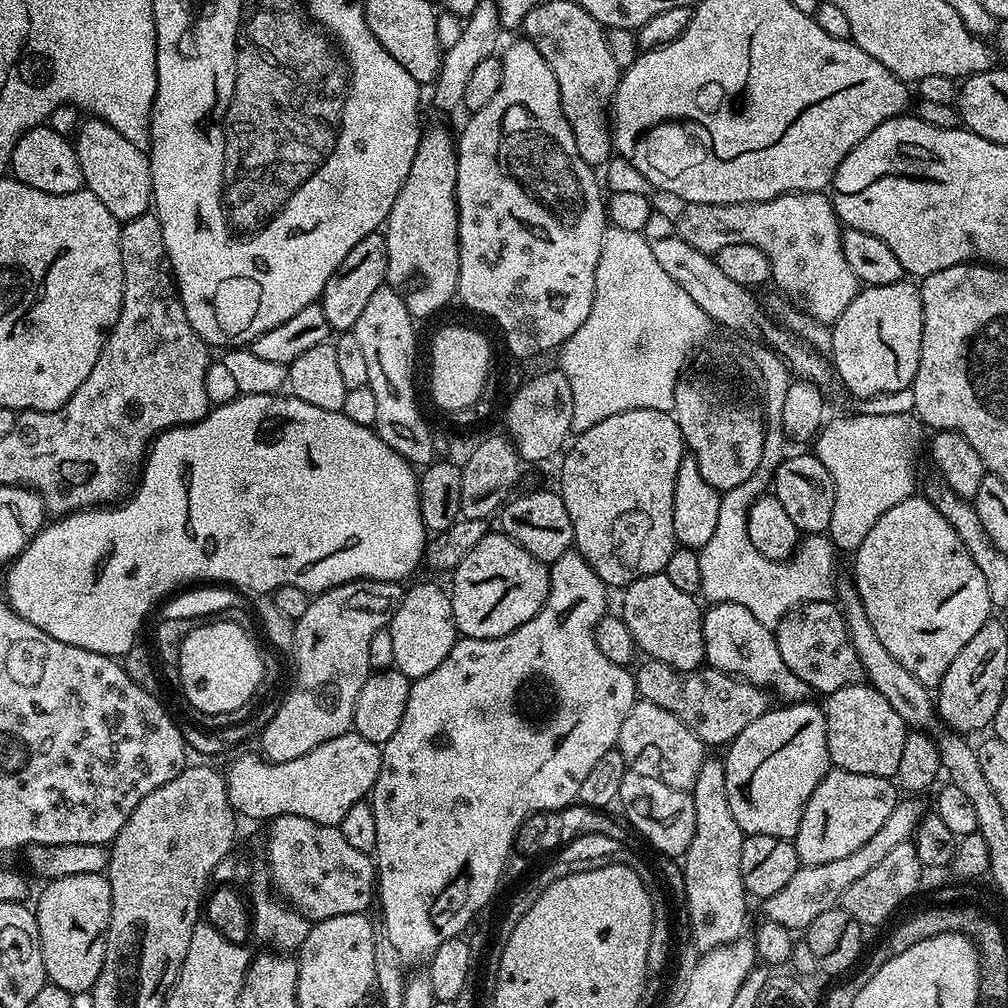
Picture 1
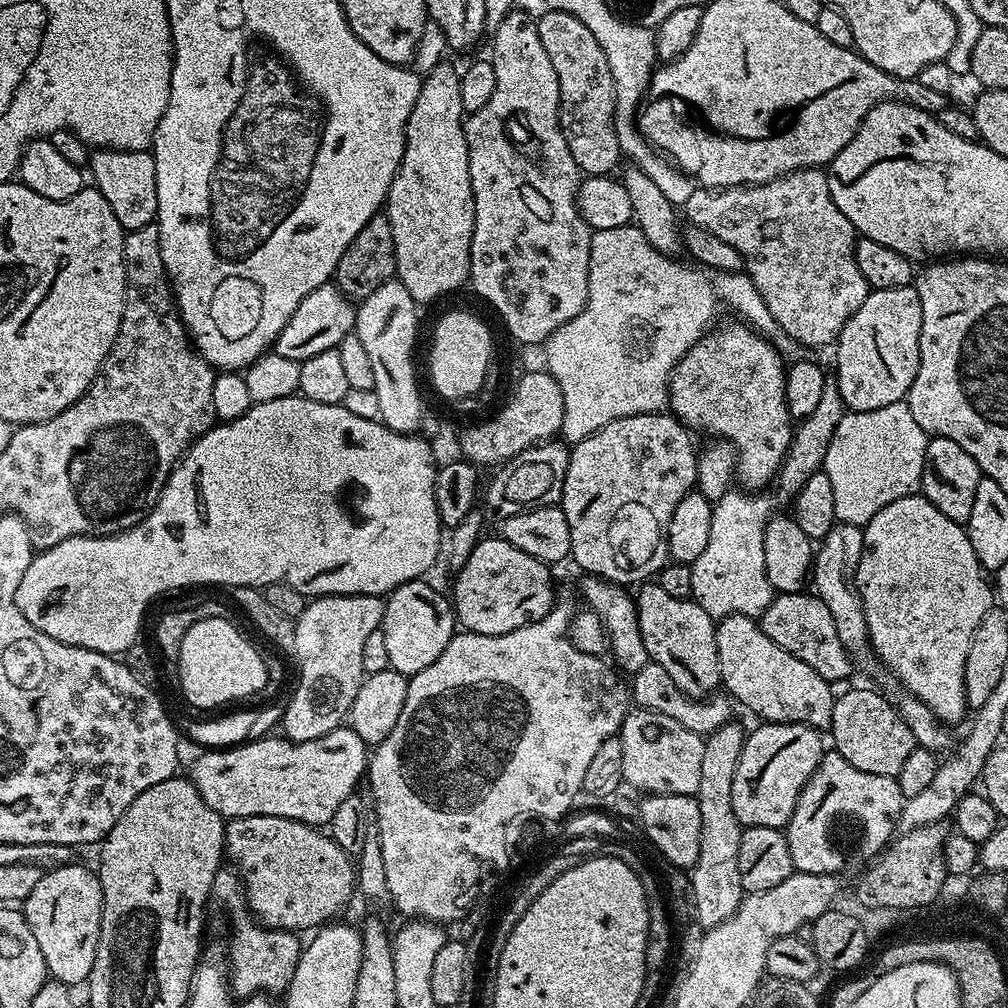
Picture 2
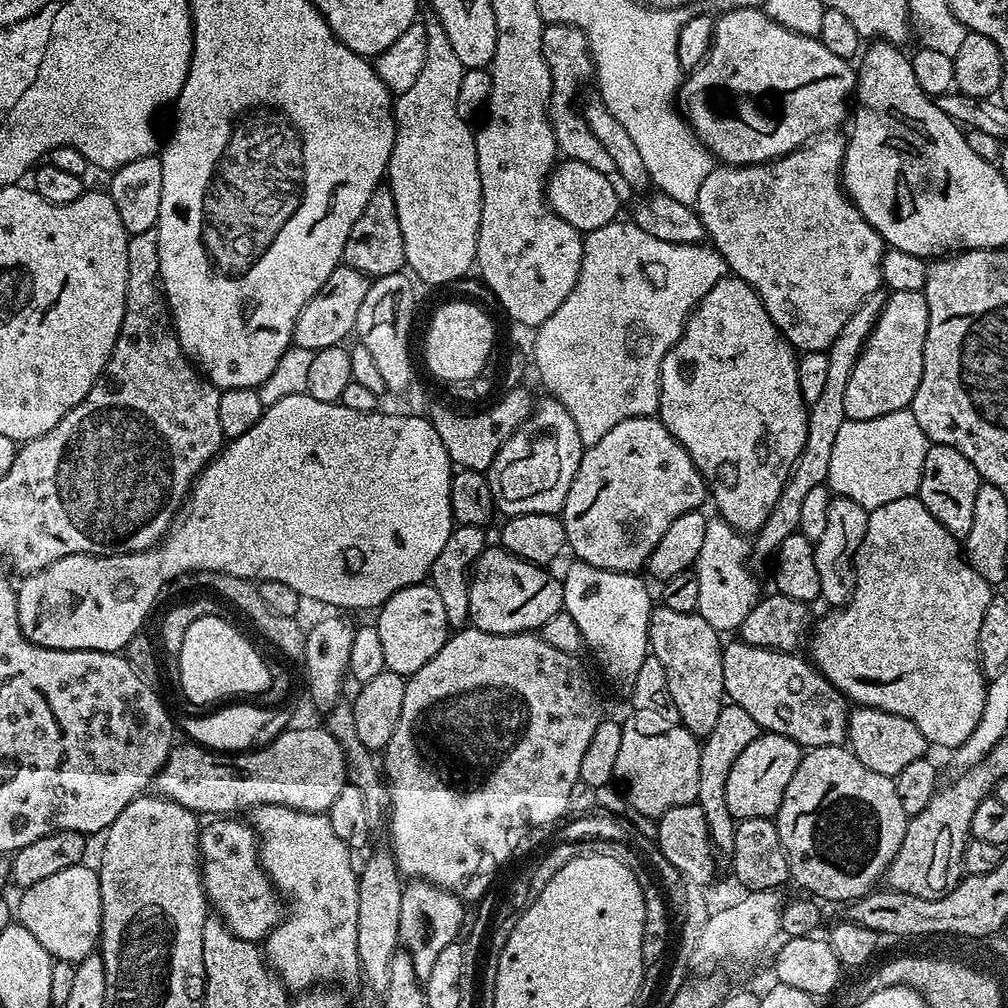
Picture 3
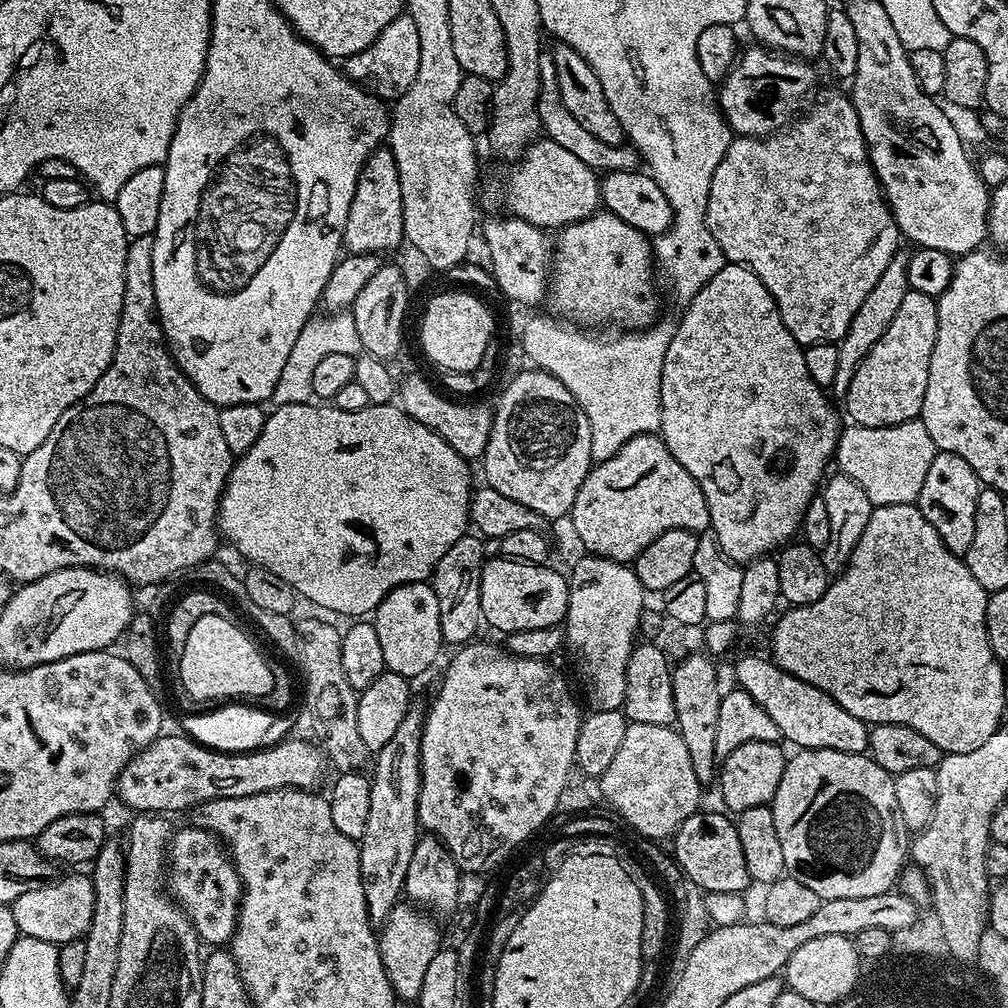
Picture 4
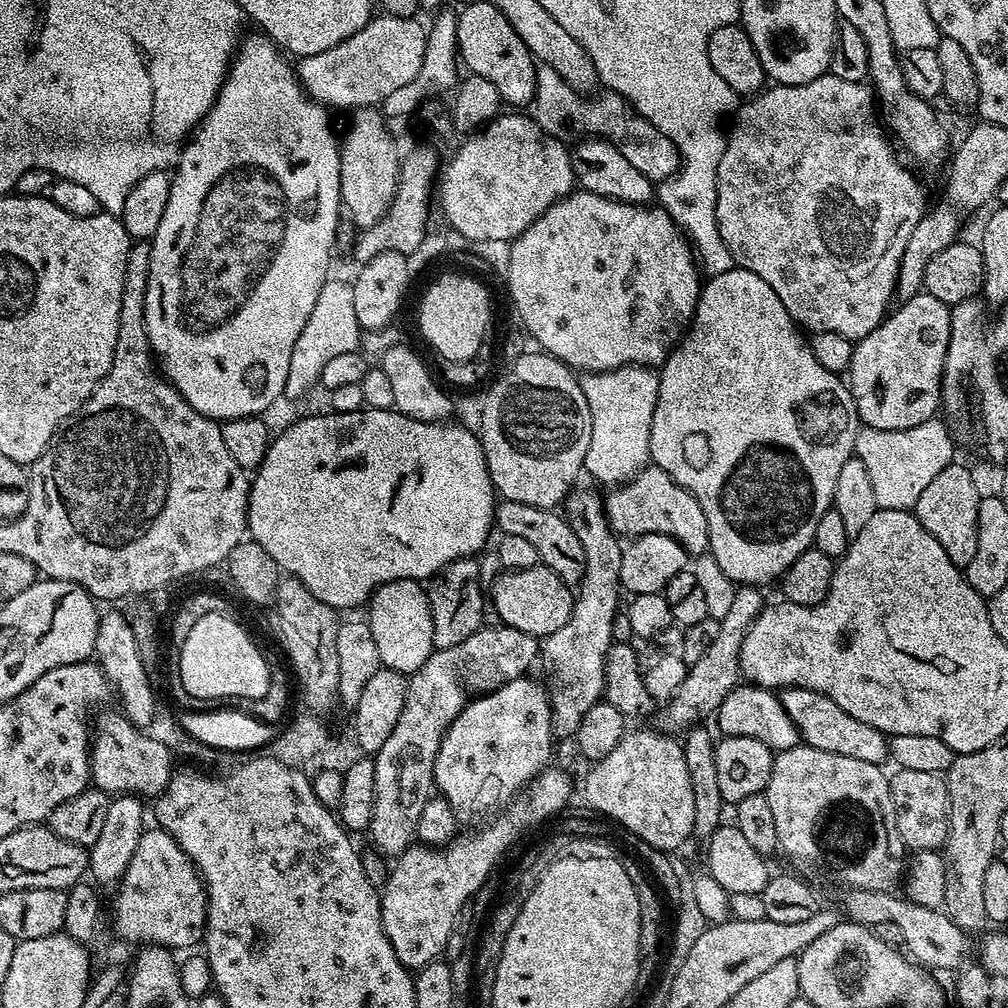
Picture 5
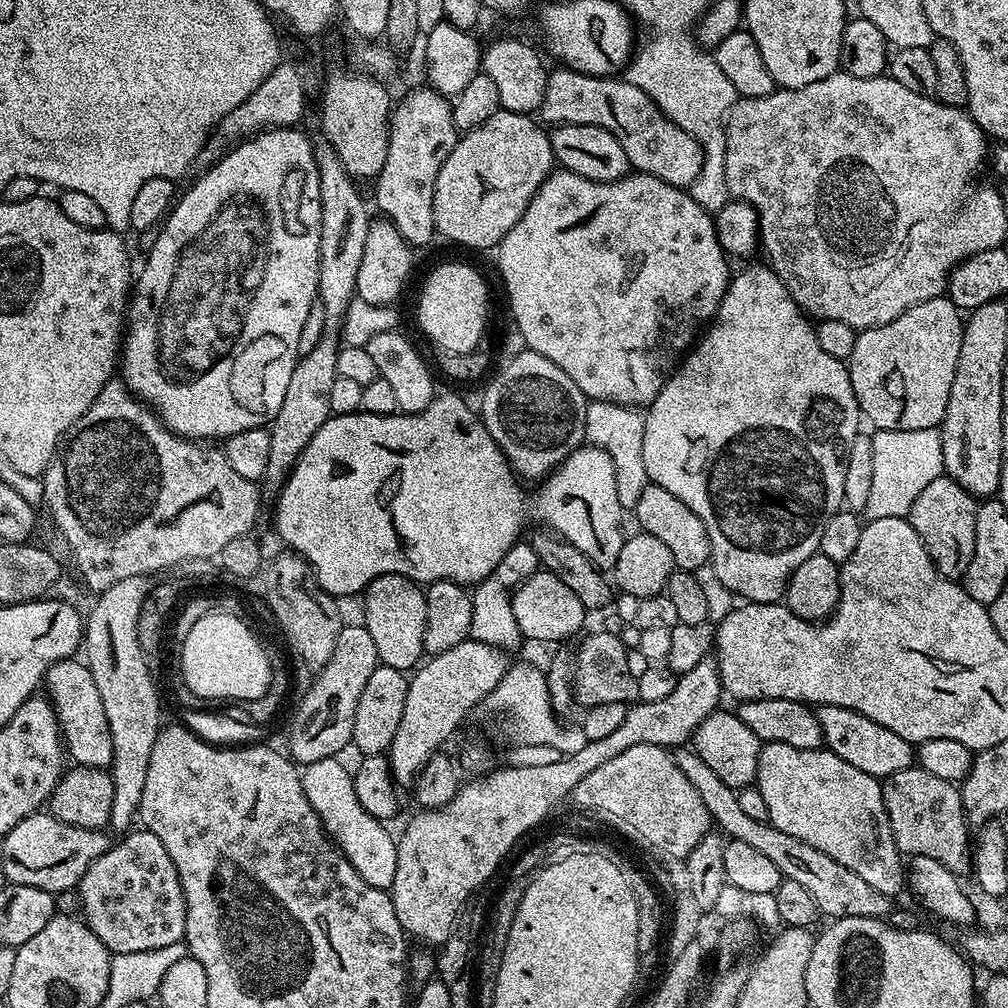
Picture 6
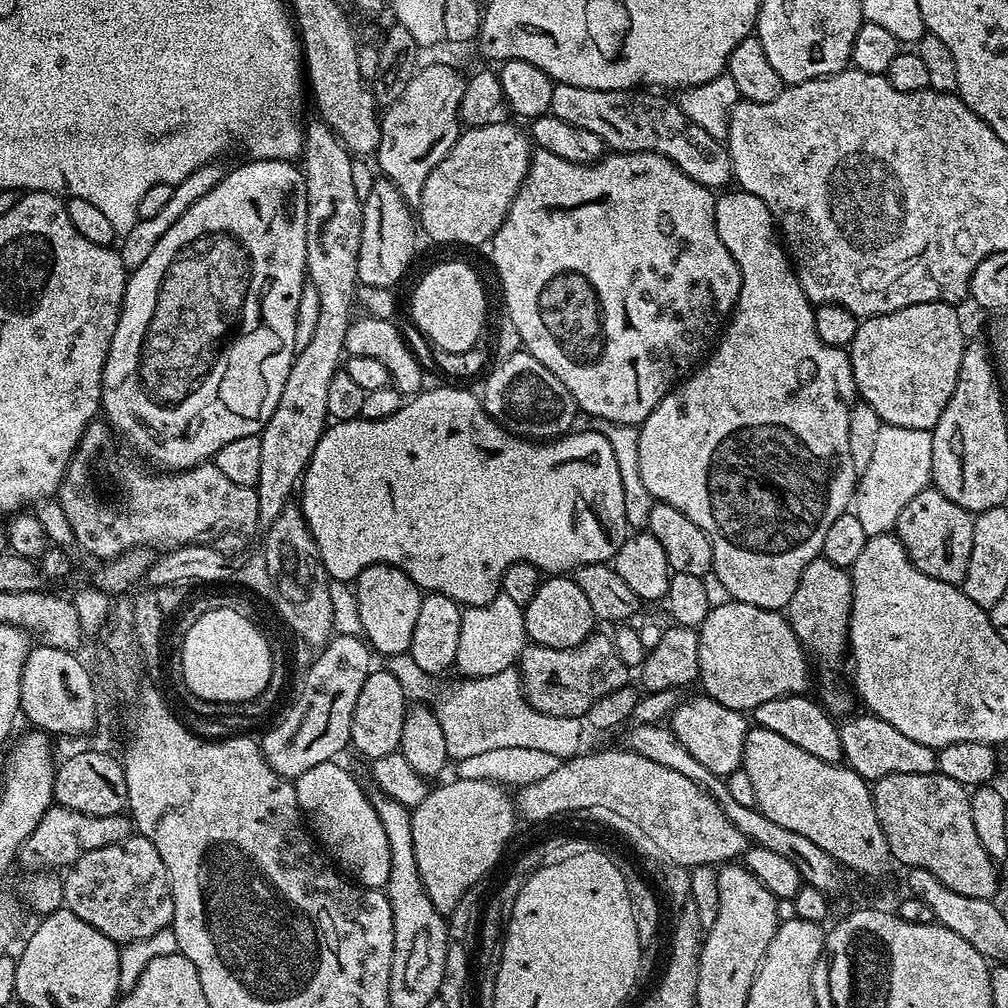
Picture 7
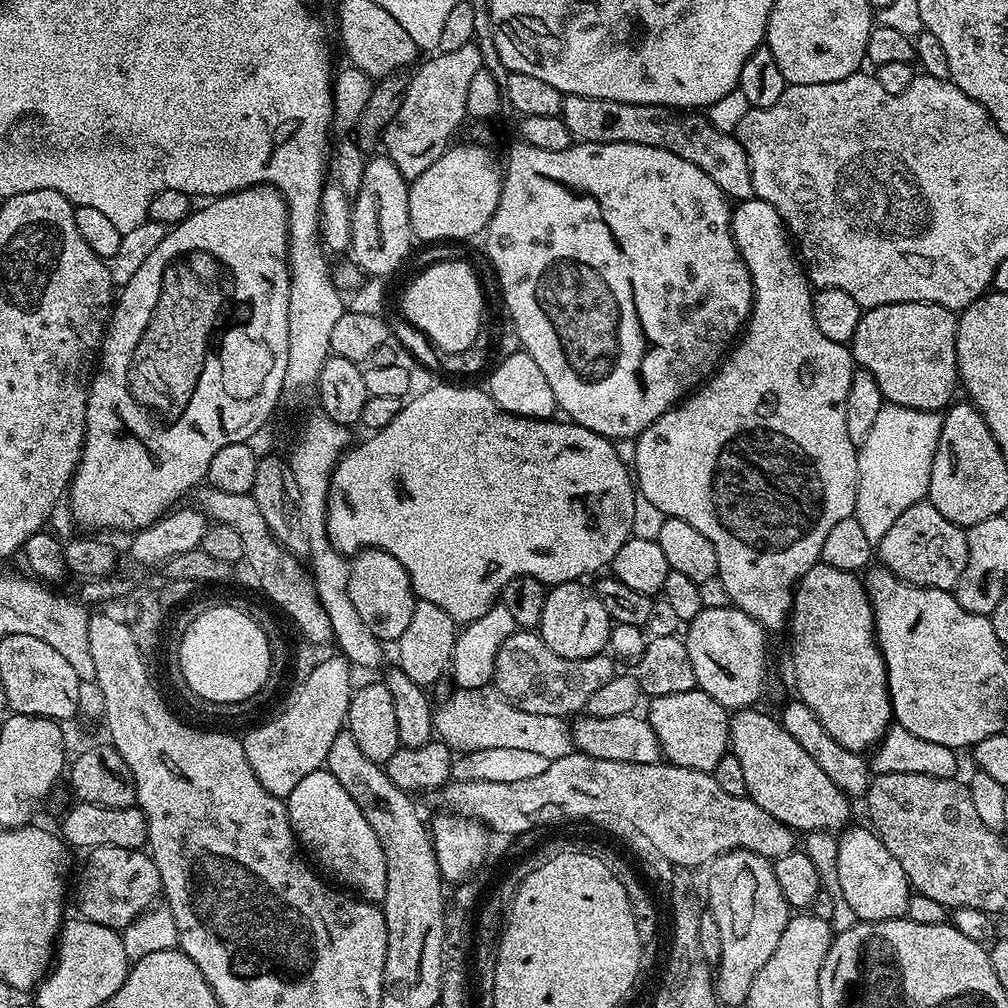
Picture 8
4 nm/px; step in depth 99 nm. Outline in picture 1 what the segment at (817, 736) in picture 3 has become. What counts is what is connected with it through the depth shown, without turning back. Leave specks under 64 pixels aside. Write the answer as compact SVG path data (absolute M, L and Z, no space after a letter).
M734 602L708 604L702 612L702 638L704 639L704 659L711 667L720 672L728 672L757 684L769 693L781 696L784 702L804 702L809 699L810 689L786 662L782 662L782 654L778 654L776 637L773 629L768 628L746 606L738 606Z

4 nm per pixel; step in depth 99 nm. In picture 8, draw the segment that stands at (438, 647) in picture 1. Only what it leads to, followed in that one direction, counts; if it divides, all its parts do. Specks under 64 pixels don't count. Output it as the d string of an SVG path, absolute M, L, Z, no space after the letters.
M365 548L351 557L348 569L350 570L350 602L358 610L362 622L370 626L372 633L381 642L399 641L410 624L414 614L417 597L412 591L412 580L408 572L394 558L394 554L382 551L381 548Z

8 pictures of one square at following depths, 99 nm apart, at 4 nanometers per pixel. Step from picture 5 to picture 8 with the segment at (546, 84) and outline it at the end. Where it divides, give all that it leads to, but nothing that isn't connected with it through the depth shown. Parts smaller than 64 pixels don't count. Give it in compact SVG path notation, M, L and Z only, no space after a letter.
M564 96L564 105L558 115L566 122L566 130L570 130L573 141L586 144L634 142L642 146L658 146L662 150L670 150L670 154L678 154L678 158L686 158L686 162L694 162L698 170L706 170L729 201L755 197L748 152L733 133L723 132L712 125L707 115L692 110L610 102L606 98L585 96Z

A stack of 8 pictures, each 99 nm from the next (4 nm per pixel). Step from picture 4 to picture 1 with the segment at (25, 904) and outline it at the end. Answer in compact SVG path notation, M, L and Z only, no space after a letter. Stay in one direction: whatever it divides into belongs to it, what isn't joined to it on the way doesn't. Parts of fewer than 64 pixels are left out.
M104 874L49 880L34 903L44 975L70 993L91 992L102 970L104 935L110 922L110 882Z

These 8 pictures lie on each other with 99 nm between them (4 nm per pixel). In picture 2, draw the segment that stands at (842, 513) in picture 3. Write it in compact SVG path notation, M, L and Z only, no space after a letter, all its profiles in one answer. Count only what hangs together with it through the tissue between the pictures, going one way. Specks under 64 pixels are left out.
M836 523L815 549L810 580L813 585L816 583L815 595L822 602L826 602L826 610L830 610L830 615L834 617L834 626L838 626L838 639L851 656L853 665L858 666L861 662L866 671L872 672L878 668L878 662L870 651L866 610L862 606L856 581L856 571L863 549L864 529L861 525Z

